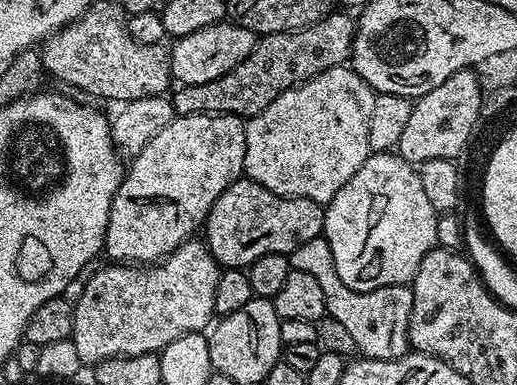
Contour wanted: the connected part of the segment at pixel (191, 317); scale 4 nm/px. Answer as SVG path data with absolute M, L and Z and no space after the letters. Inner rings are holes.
M190 241L184 243L181 247L176 247L174 251L161 260L149 266L145 265L109 265L113 267L101 267L89 280L85 283L85 288L81 291L81 296L75 299L73 303L73 334L71 340L75 345L75 350L79 353L82 364L96 365L105 359L114 359L115 357L123 357L124 355L151 355L159 353L171 341L175 341L175 337L183 337L187 333L195 333L196 331L204 332L206 328L214 322L215 319L215 285L219 285L219 277L223 270L220 263L215 261L215 257L201 241Z

